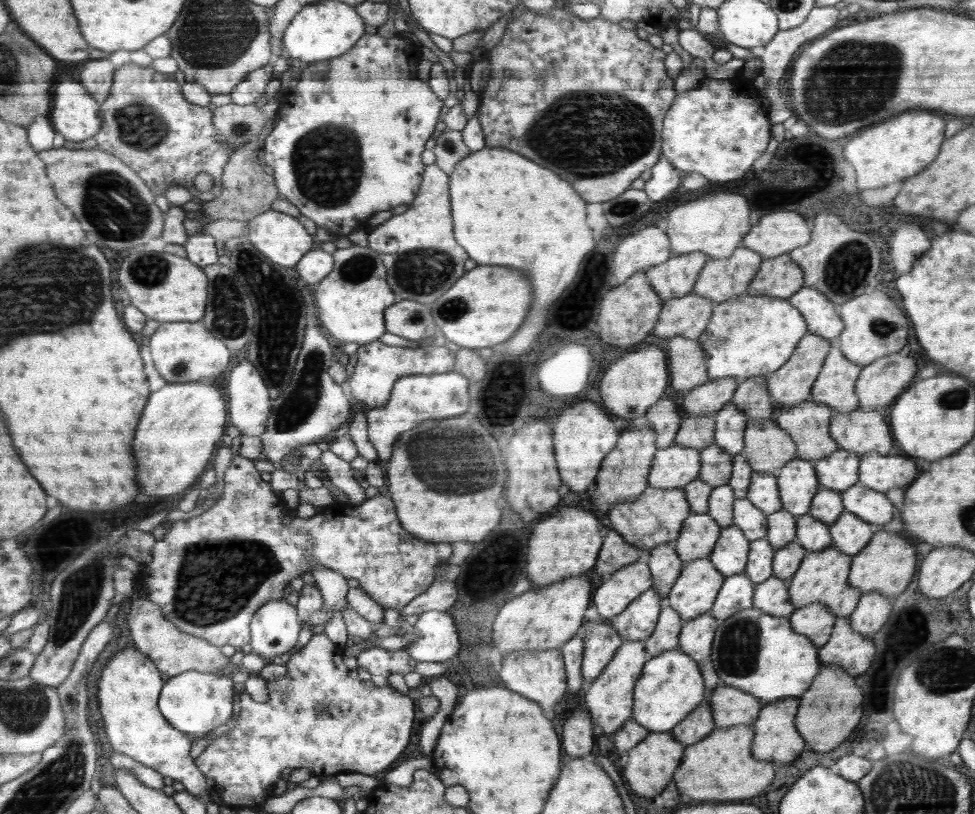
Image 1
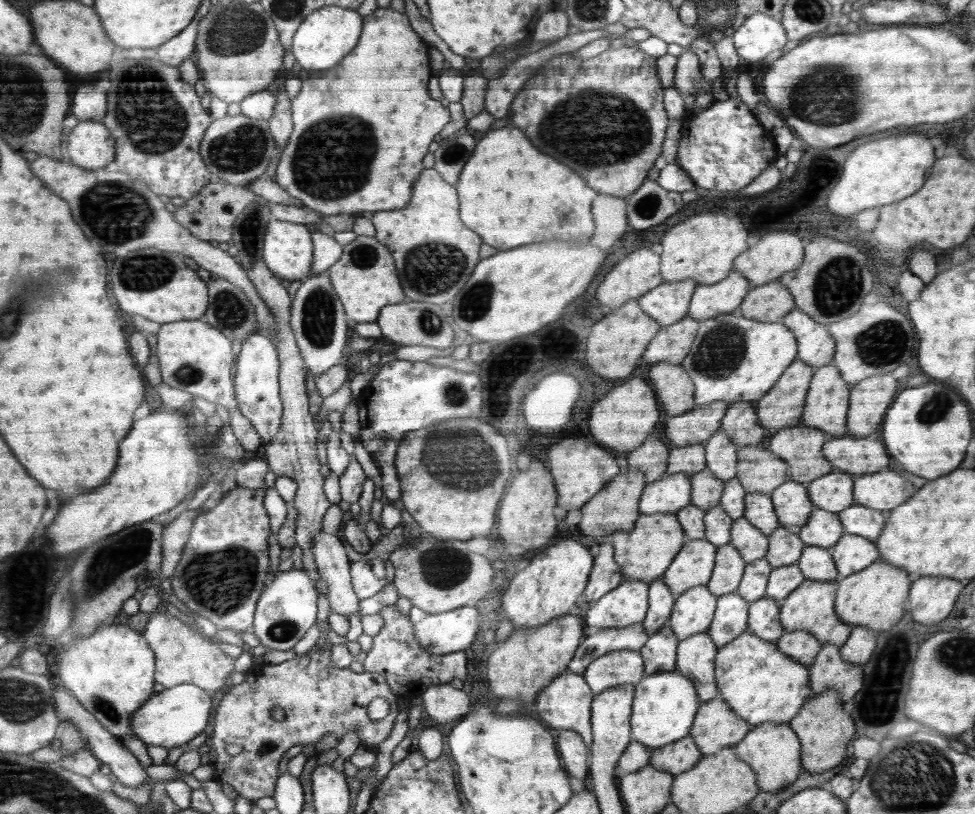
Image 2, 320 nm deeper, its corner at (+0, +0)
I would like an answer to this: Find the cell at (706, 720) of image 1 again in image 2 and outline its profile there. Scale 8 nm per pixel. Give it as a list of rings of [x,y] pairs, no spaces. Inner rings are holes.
[[[690,734],[666,747],[654,748],[651,751],[649,764],[660,772],[670,772],[678,776],[690,770],[703,758],[703,753],[696,740]]]

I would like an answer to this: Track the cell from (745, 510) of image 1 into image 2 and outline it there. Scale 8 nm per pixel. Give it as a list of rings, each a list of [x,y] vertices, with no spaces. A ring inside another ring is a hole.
[[[743,516],[733,522],[729,543],[739,549],[746,564],[764,558],[770,546],[769,537],[764,536]]]

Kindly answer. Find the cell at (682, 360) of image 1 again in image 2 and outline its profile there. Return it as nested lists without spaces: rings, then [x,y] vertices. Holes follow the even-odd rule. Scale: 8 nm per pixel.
[[[669,362],[650,366],[648,380],[654,384],[664,414],[668,418],[680,416],[694,407],[694,384],[688,376],[687,369],[681,364]]]

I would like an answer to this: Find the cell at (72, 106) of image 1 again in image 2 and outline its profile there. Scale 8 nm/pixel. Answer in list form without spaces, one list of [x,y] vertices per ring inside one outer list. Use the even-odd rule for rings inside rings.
[[[102,121],[79,122],[65,141],[68,160],[80,168],[98,170],[115,163],[115,138]]]

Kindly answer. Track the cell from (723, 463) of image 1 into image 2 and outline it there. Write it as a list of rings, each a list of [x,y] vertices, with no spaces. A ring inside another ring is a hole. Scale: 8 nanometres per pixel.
[[[705,466],[691,477],[691,504],[708,511],[719,504],[724,490],[726,482]]]

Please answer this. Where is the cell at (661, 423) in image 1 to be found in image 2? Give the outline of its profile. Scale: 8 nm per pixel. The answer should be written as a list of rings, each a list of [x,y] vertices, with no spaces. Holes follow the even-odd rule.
[[[657,435],[648,436],[635,450],[627,454],[630,471],[642,471],[646,475],[647,484],[662,480],[666,473],[668,446]]]

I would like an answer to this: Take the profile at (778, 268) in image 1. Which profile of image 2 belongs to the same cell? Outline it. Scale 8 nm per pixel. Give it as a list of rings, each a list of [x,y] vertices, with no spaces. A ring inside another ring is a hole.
[[[780,280],[752,287],[739,306],[742,316],[754,321],[782,322],[795,308],[794,295]]]

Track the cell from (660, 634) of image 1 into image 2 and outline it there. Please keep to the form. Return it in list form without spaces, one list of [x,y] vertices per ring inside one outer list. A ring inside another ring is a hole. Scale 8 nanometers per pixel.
[[[669,621],[658,631],[650,636],[646,646],[640,653],[646,663],[646,675],[655,673],[673,672],[676,670],[678,637],[670,628]]]

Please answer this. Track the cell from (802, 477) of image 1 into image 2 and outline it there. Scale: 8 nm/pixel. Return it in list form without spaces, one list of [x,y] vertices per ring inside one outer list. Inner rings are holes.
[[[788,478],[786,483],[769,495],[779,526],[788,528],[794,534],[802,531],[814,510],[806,485]]]

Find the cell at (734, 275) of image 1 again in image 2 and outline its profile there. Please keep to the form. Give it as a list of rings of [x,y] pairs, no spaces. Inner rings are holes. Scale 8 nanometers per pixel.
[[[736,270],[719,283],[698,284],[691,298],[690,316],[702,323],[719,315],[731,314],[751,289],[751,281]]]

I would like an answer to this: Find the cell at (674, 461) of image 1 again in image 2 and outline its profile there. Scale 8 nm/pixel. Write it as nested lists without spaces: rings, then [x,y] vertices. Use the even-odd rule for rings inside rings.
[[[664,473],[662,480],[647,484],[639,502],[639,514],[676,514],[691,504],[691,475]]]

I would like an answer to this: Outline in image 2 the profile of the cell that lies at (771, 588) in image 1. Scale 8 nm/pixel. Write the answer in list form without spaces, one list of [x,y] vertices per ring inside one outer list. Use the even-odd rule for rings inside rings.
[[[764,596],[750,605],[749,632],[764,640],[777,641],[786,634],[780,619],[780,604],[772,597]]]

